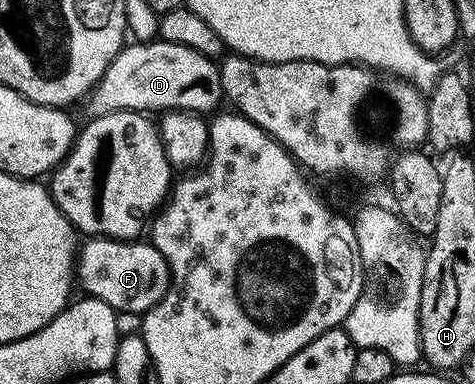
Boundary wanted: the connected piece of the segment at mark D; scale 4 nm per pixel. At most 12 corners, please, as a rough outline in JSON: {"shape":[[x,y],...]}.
{"shape":[[132,42],[85,100],[108,111],[214,112],[216,60]]}

